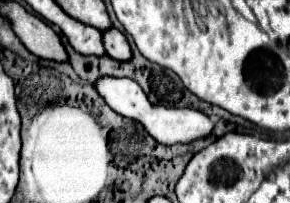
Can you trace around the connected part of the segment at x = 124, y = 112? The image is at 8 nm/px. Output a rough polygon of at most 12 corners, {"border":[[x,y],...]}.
{"border":[[131,78],[95,88],[117,114],[163,146],[207,138],[215,122],[193,108],[151,104]]}

